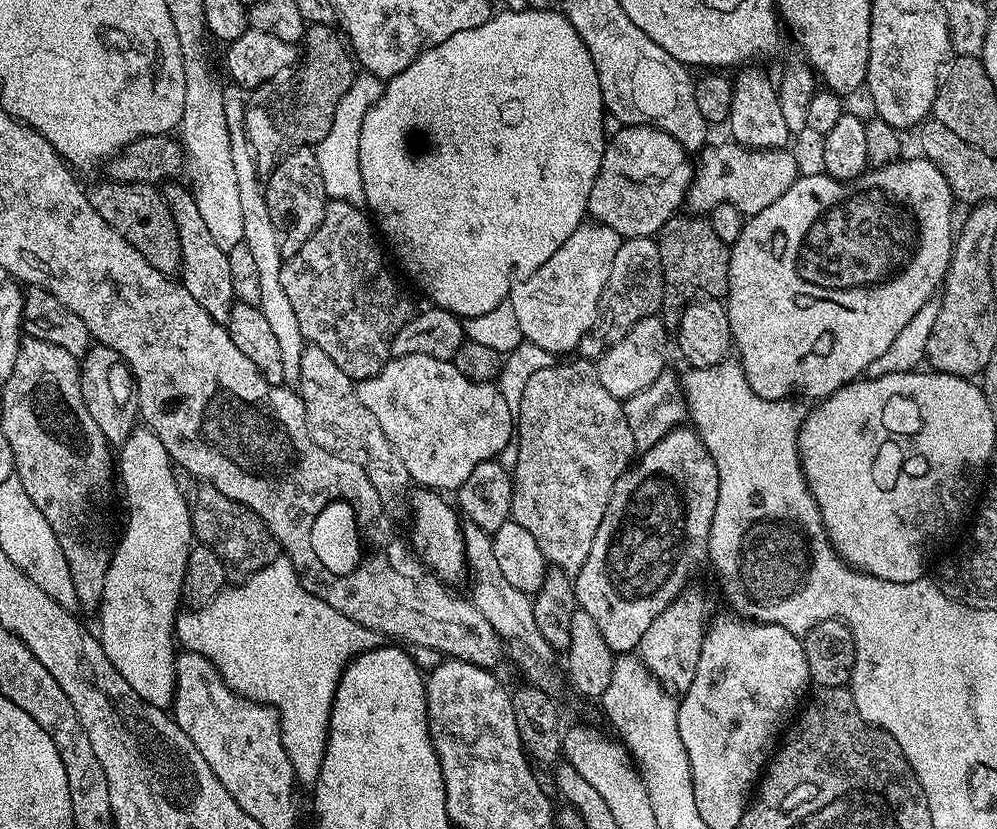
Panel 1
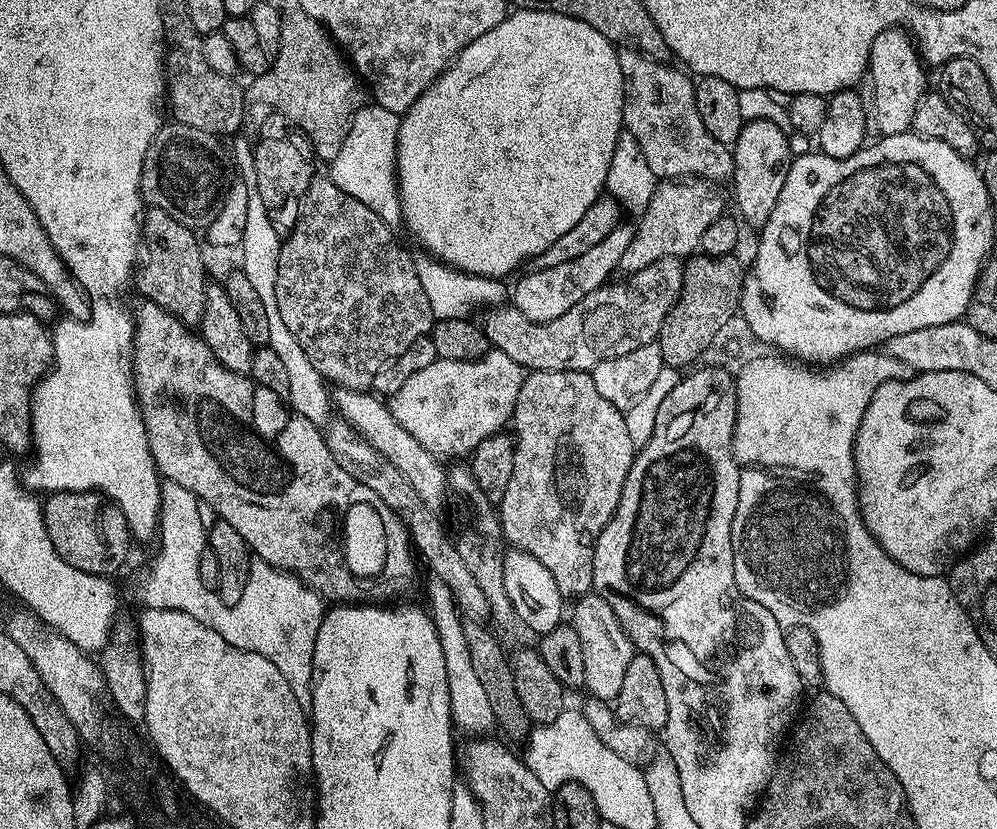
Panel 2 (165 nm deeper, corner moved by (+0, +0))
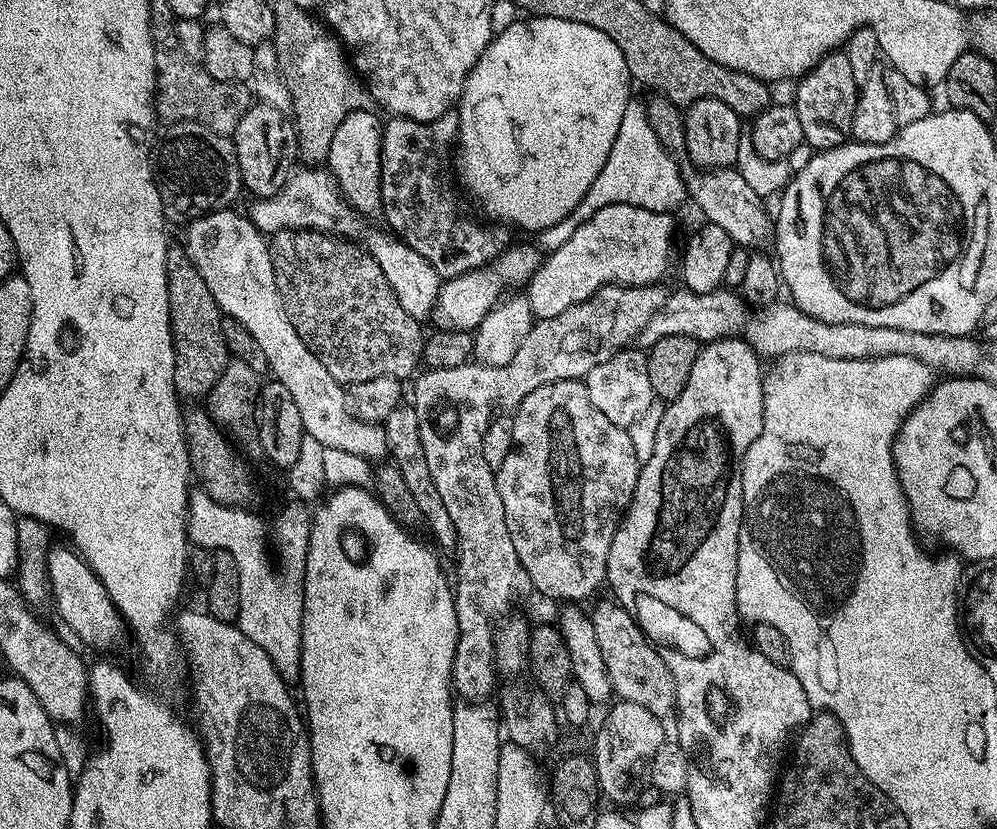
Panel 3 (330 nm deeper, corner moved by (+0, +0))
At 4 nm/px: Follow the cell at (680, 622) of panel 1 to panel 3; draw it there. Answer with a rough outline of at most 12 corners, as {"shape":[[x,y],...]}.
{"shape":[[617,699],[590,756],[603,799],[635,805],[665,721]]}

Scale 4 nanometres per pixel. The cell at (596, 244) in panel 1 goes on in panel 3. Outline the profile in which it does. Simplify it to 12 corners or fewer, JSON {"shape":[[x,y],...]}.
{"shape":[[602,206],[526,285],[536,320],[608,284],[655,285],[672,219]]}

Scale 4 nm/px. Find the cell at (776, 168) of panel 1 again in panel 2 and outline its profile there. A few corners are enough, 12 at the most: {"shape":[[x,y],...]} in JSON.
{"shape":[[657,183],[619,271],[691,257],[725,215],[721,185]]}

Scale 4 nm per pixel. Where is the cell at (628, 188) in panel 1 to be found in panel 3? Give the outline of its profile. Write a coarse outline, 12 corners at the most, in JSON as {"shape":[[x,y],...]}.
{"shape":[[535,243],[445,279],[435,327],[472,332],[540,268]]}

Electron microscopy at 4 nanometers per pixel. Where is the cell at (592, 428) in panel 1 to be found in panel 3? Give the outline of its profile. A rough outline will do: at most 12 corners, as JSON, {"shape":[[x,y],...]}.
{"shape":[[583,380],[538,386],[495,469],[529,585],[584,602],[642,465]]}

